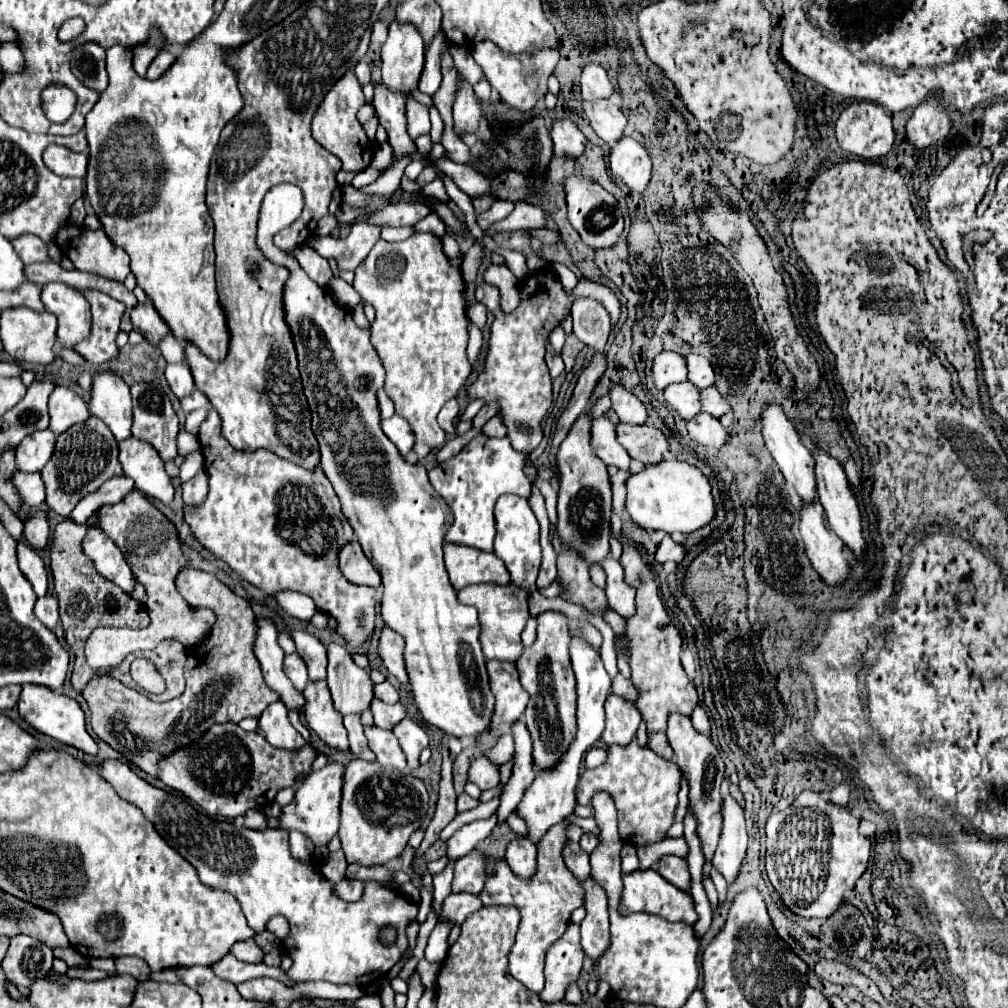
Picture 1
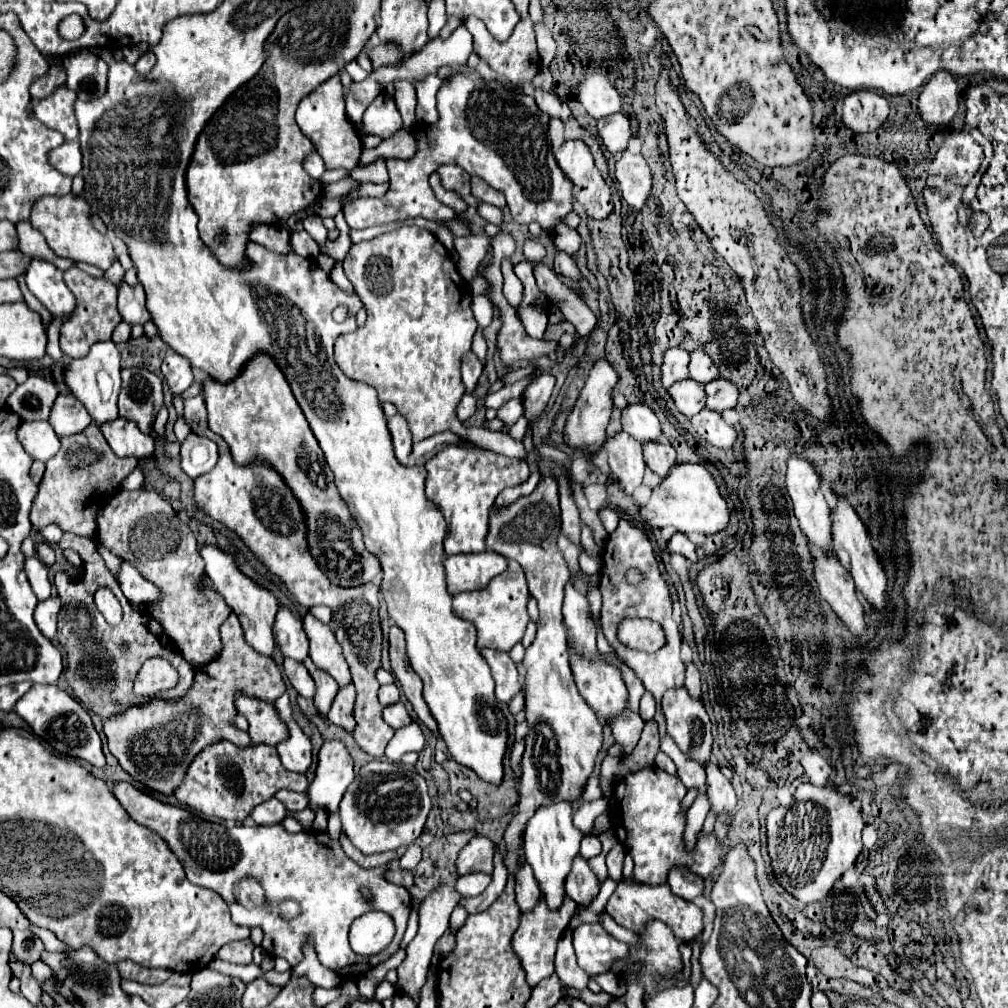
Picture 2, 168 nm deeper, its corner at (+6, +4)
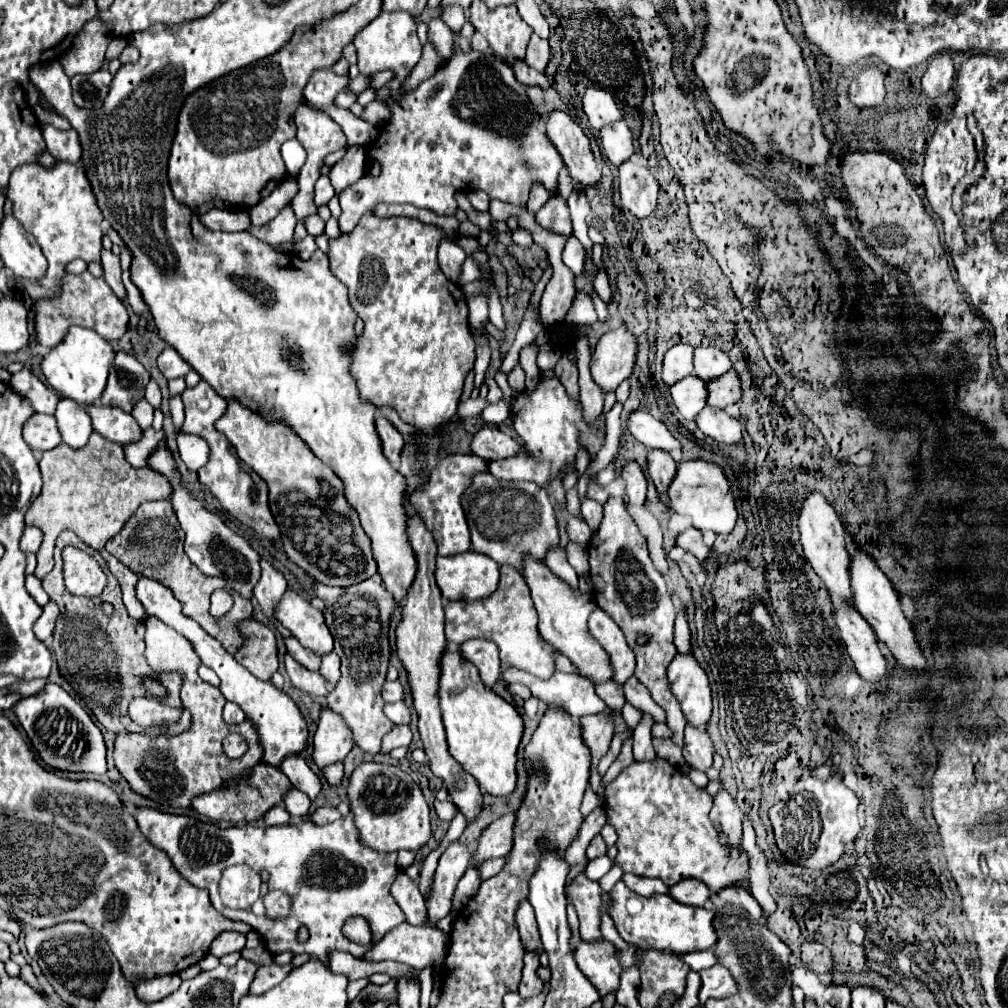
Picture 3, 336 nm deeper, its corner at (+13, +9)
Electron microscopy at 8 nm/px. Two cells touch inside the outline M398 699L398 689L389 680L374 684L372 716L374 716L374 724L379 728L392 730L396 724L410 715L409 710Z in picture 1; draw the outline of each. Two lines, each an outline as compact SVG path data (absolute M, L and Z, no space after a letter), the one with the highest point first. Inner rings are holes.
M385 680L381 684L374 684L374 697L386 704L396 704L399 701L398 689L389 680Z
M374 697L371 704L374 724L386 730L392 730L396 724L401 723L404 721L404 718L410 715L409 710L400 701L396 704L386 704L386 702Z

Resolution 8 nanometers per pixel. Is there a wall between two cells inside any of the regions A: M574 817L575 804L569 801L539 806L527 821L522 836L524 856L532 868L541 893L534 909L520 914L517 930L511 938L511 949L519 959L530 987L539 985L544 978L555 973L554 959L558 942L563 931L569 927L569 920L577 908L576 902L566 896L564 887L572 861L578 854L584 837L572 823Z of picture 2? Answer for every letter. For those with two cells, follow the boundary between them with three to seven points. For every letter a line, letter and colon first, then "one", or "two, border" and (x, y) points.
A: two, border (541, 892), (543, 899), (552, 908), (557, 908), (561, 904), (565, 894)

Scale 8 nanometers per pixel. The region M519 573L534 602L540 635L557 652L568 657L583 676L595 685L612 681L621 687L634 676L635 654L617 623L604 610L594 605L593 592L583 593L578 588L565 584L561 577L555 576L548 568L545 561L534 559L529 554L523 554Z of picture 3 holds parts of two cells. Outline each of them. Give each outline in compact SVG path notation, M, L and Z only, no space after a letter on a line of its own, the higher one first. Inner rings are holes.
M523 554L522 565L519 568L521 577L530 591L530 597L537 611L537 628L545 641L551 644L557 652L568 657L581 674L595 685L611 681L614 671L611 658L594 639L588 628L588 618L592 614L595 598L593 592L583 593L578 588L565 584L561 577L555 576L546 562L534 559L529 554Z
M594 606L588 618L588 628L594 639L611 658L611 667L614 671L611 681L623 687L629 678L634 676L636 662L624 633L617 623L599 607Z

